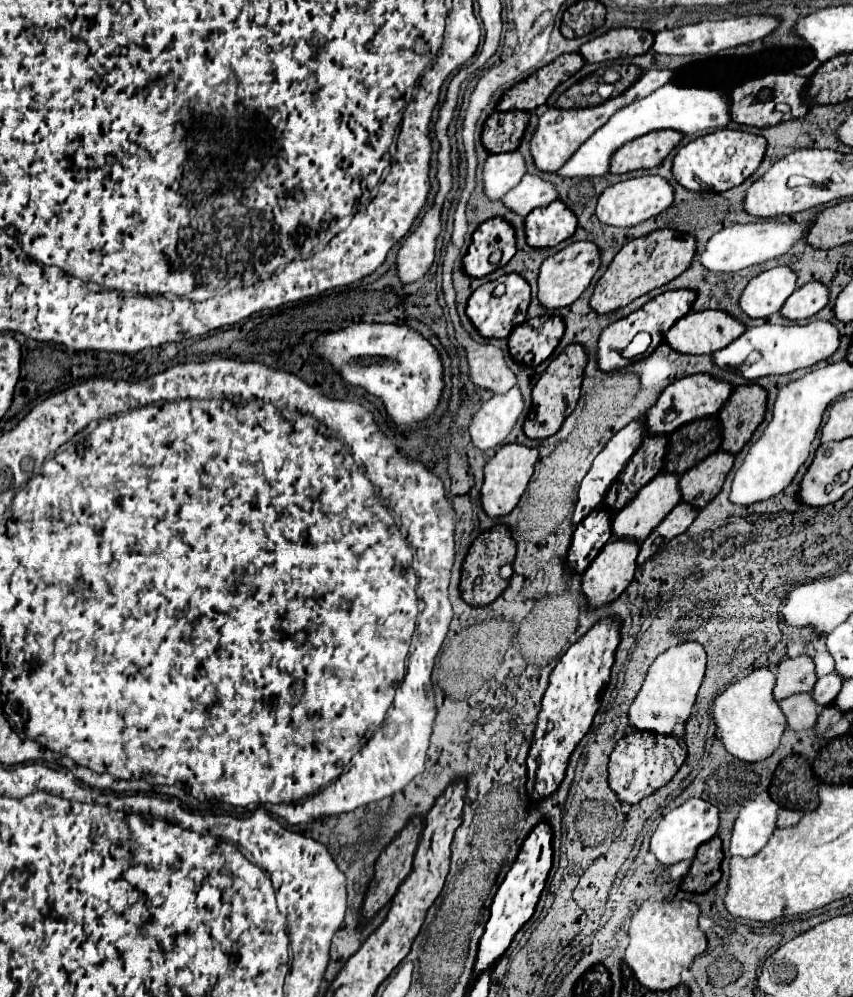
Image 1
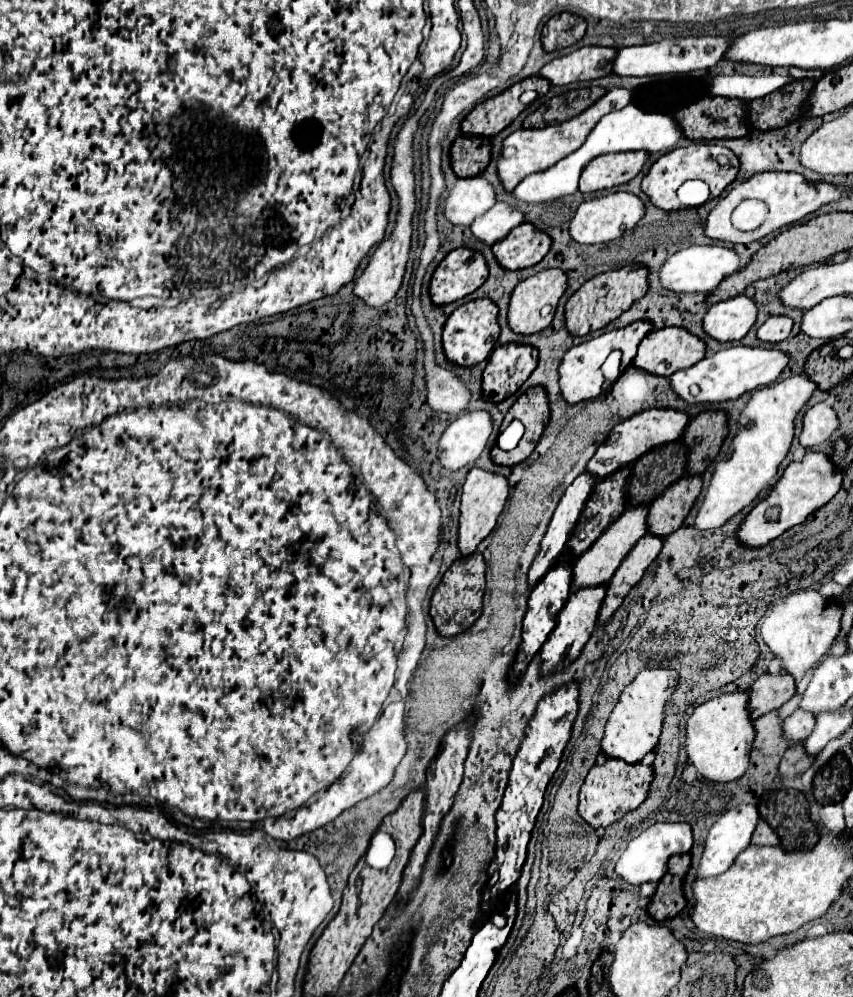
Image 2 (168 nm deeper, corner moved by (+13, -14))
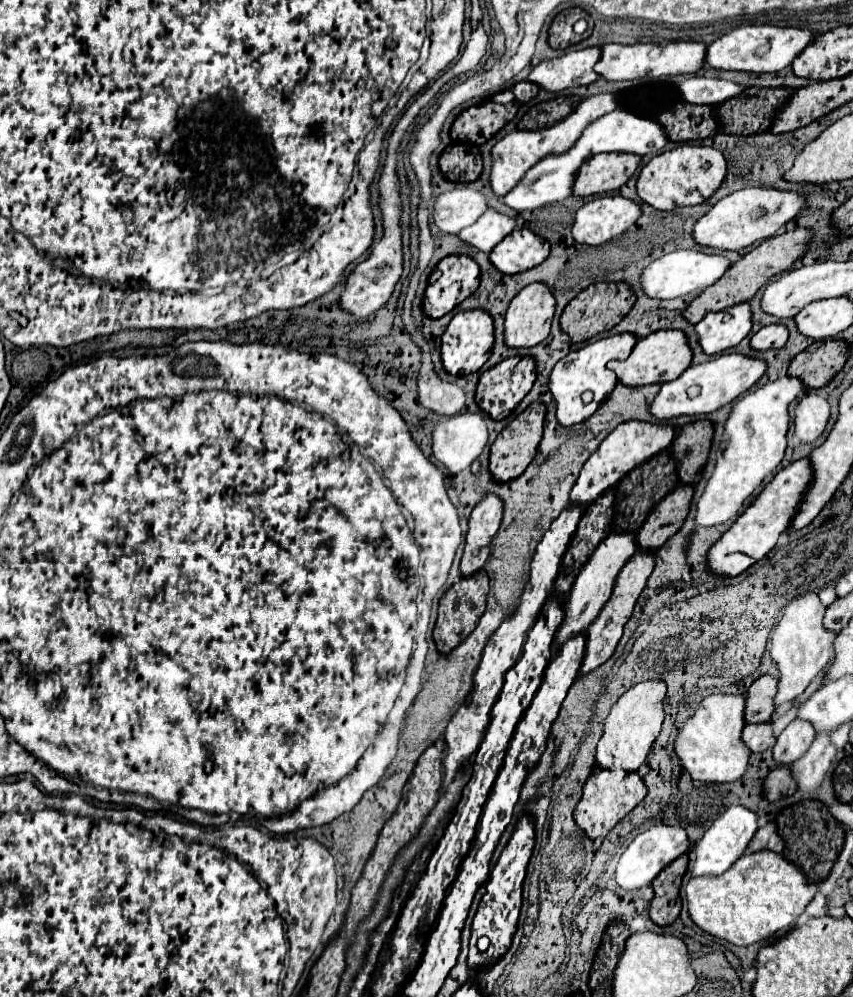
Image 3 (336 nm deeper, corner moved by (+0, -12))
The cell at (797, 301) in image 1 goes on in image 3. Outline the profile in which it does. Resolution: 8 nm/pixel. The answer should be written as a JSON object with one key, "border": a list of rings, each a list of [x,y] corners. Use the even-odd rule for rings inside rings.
{"border":[[[770,324],[770,326],[764,326],[762,330],[758,330],[758,332],[752,336],[750,344],[752,344],[752,348],[756,348],[756,350],[782,348],[782,346],[786,344],[788,336],[790,336],[790,332],[788,332],[788,328],[786,328],[784,324]]]}

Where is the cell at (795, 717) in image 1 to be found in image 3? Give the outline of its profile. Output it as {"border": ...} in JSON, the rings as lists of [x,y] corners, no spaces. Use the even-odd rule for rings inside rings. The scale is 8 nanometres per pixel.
{"border":[[[760,722],[760,724],[748,724],[742,732],[742,740],[750,746],[752,752],[764,752],[774,746],[776,736],[772,722]]]}

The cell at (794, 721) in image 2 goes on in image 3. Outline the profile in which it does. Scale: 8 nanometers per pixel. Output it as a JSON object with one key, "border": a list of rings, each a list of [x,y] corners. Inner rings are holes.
{"border":[[[792,720],[784,732],[778,736],[778,742],[774,746],[774,760],[778,760],[778,764],[792,764],[796,762],[800,756],[804,756],[804,752],[810,748],[812,740],[816,738],[816,730],[812,726],[812,722],[806,720]]]}

